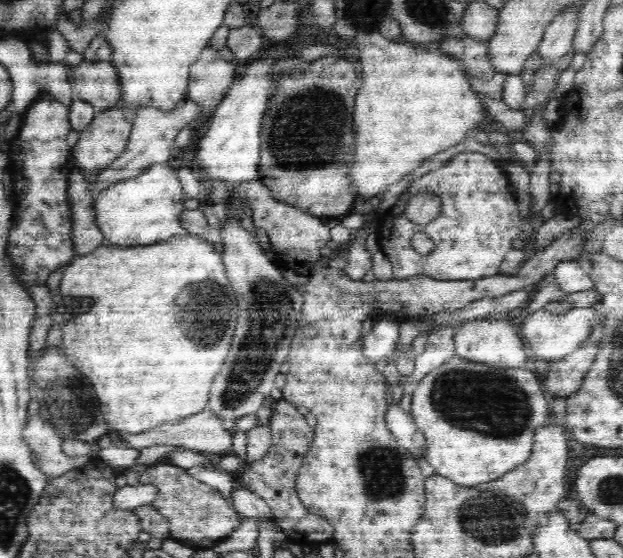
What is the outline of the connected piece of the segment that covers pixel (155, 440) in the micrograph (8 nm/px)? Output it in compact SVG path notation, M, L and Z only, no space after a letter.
M206 408L202 412L187 416L181 421L170 421L156 425L150 430L139 434L129 434L126 432L113 432L119 444L141 451L152 445L172 445L176 449L184 448L196 450L201 453L220 456L229 453L233 445L233 436L230 431L224 428L224 422L210 409Z

